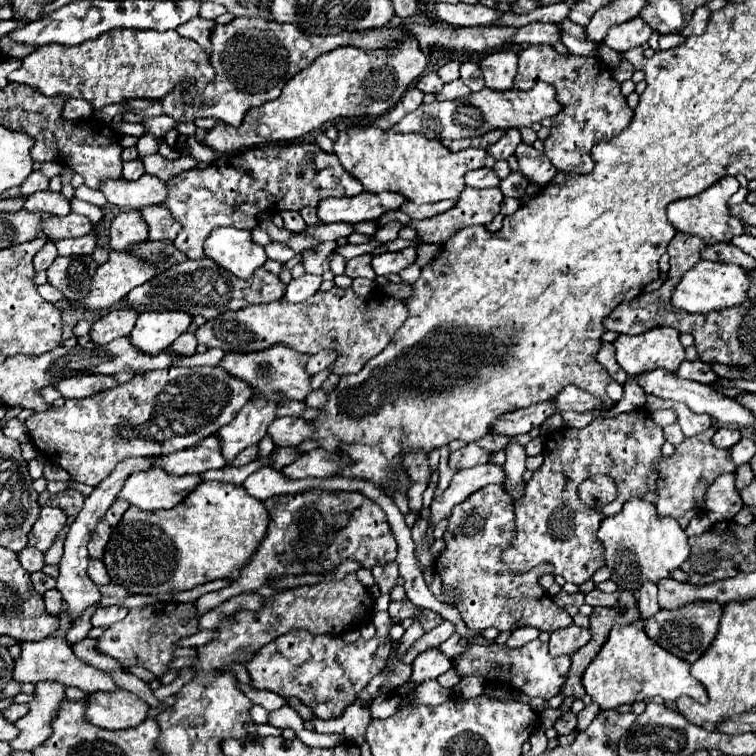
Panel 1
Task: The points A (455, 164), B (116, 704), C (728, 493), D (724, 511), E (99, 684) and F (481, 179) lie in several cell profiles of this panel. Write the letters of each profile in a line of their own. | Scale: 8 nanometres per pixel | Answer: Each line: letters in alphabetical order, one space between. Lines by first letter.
A
B
C D
E
F

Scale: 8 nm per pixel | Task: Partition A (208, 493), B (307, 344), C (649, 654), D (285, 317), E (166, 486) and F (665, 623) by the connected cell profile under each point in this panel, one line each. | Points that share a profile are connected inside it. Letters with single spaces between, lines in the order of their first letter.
A
B D
C
E
F

